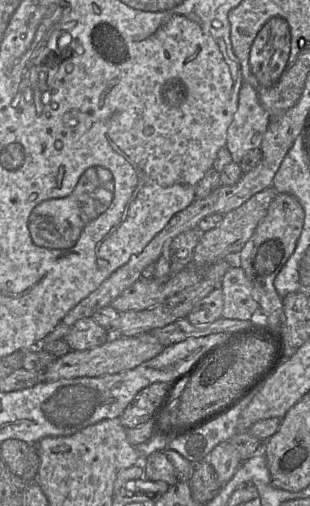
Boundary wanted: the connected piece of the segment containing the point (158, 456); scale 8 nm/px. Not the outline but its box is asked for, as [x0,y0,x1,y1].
[142,448,193,486]

